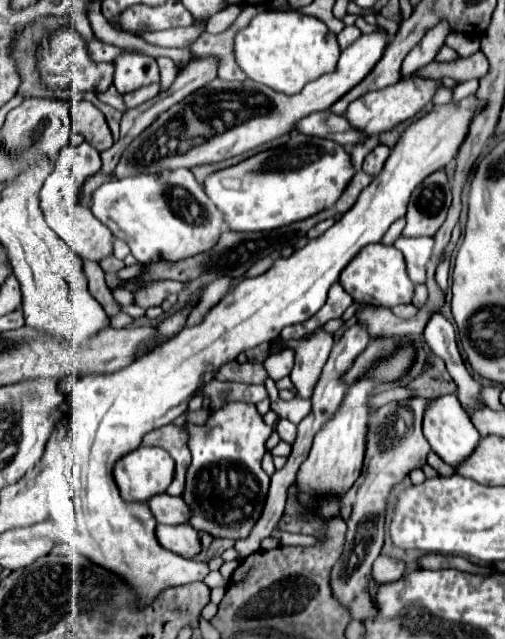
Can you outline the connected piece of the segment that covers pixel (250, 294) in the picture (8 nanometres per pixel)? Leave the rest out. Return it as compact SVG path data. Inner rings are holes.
M474 94L460 100L450 102L444 106L432 106L424 116L414 120L396 146L392 148L382 172L370 182L368 188L362 190L356 204L322 236L312 238L304 248L296 250L290 258L280 258L272 264L272 268L256 278L244 278L240 280L232 292L220 300L220 304L212 306L210 312L204 316L204 320L196 326L184 328L176 338L168 340L164 346L152 350L148 356L132 362L128 368L118 370L114 374L96 374L96 376L84 376L76 384L62 380L60 390L66 396L66 406L70 408L70 428L68 436L62 442L68 446L68 468L66 476L74 490L74 506L76 506L76 546L82 556L86 556L90 562L98 564L100 568L120 576L136 594L136 604L152 604L160 592L172 586L190 584L196 580L204 580L204 576L210 572L208 566L200 560L188 560L182 556L176 556L160 546L156 540L154 528L156 518L152 516L148 504L138 502L124 502L120 498L118 486L114 482L114 464L120 460L120 456L126 456L128 452L136 450L142 442L142 436L158 426L166 426L174 422L180 414L188 410L190 398L210 380L214 380L214 372L224 366L226 362L236 360L240 352L246 352L250 348L256 348L262 342L272 342L280 336L282 328L290 324L300 324L314 316L326 300L326 294L334 282L338 282L340 272L344 266L356 256L356 252L372 242L380 242L390 224L406 214L406 206L410 200L412 190L432 172L446 168L458 154L458 148L462 146L470 122L474 114L484 108L484 100L478 100Z

